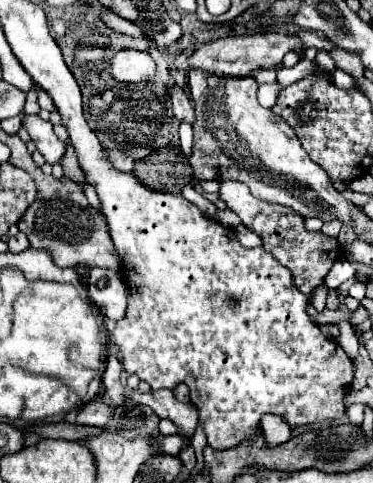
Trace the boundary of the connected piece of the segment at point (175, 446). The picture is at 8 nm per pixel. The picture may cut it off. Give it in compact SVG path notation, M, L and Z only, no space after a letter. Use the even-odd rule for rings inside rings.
M179 433L161 439L161 451L169 453L169 455L179 455L181 449L183 449L183 445L185 445L185 437L179 435Z

